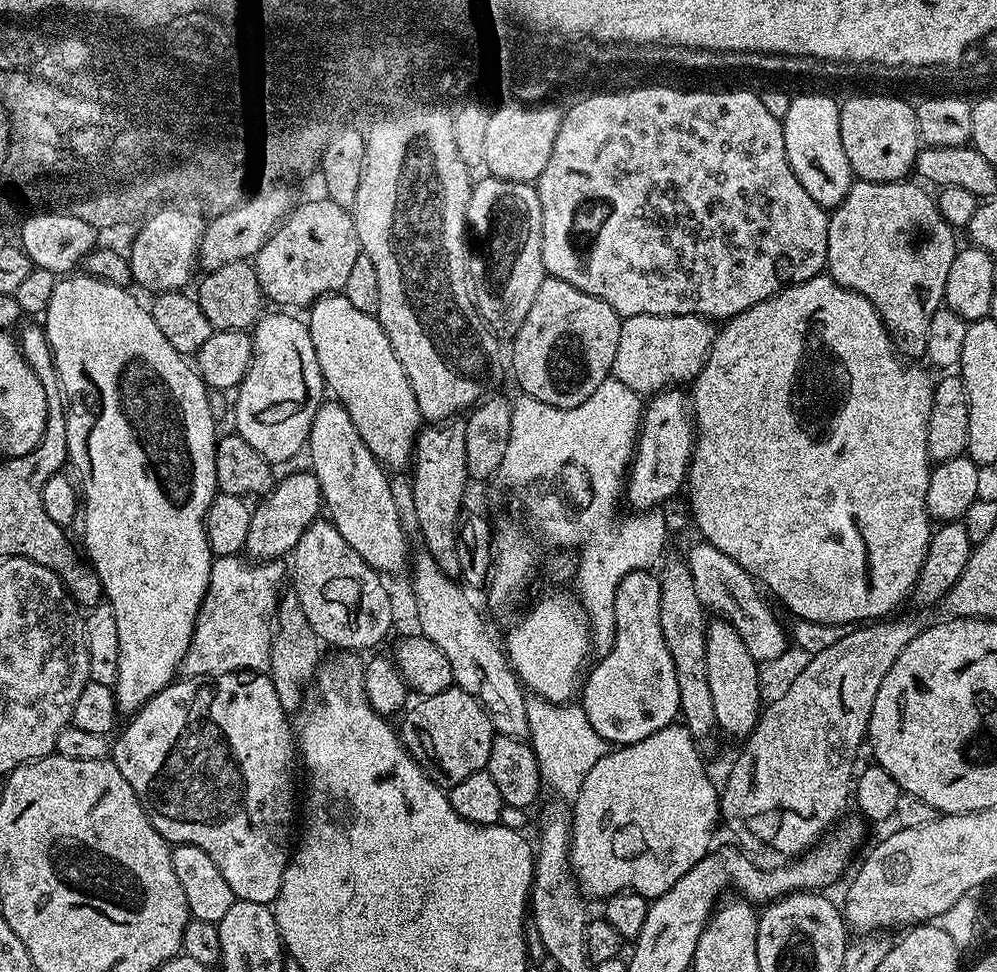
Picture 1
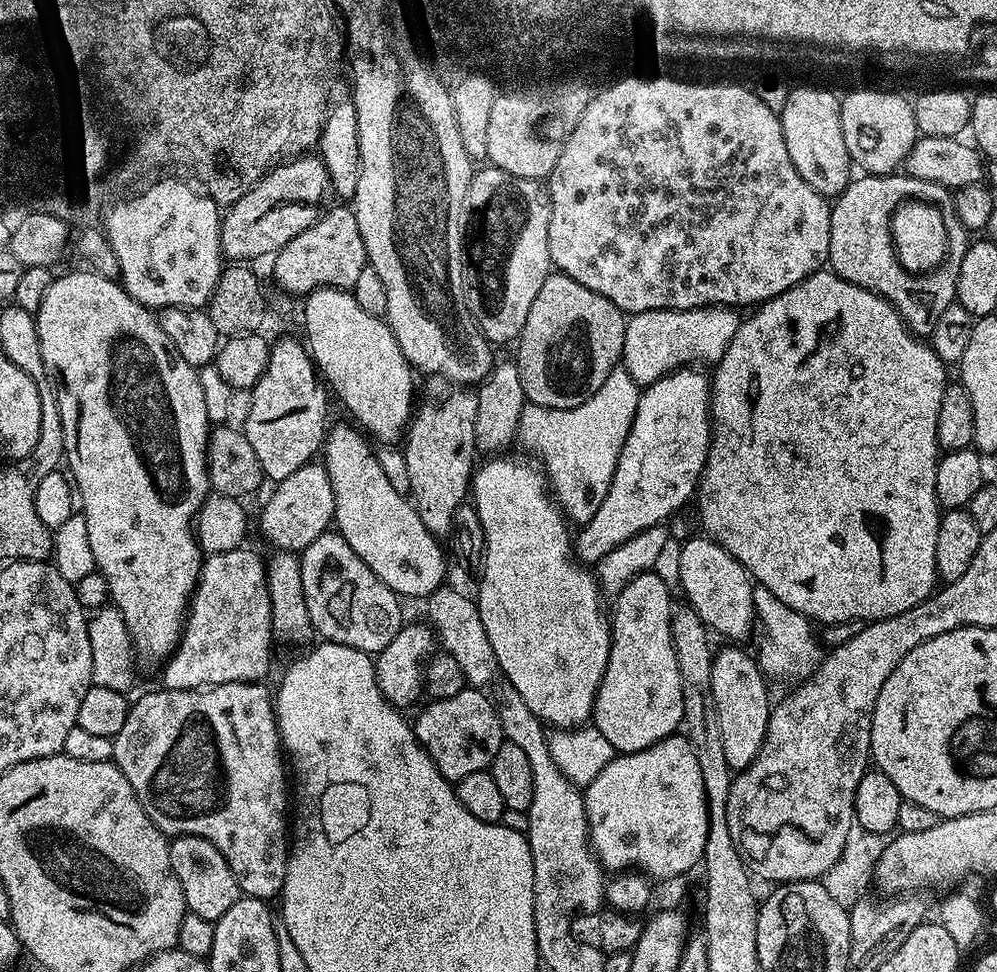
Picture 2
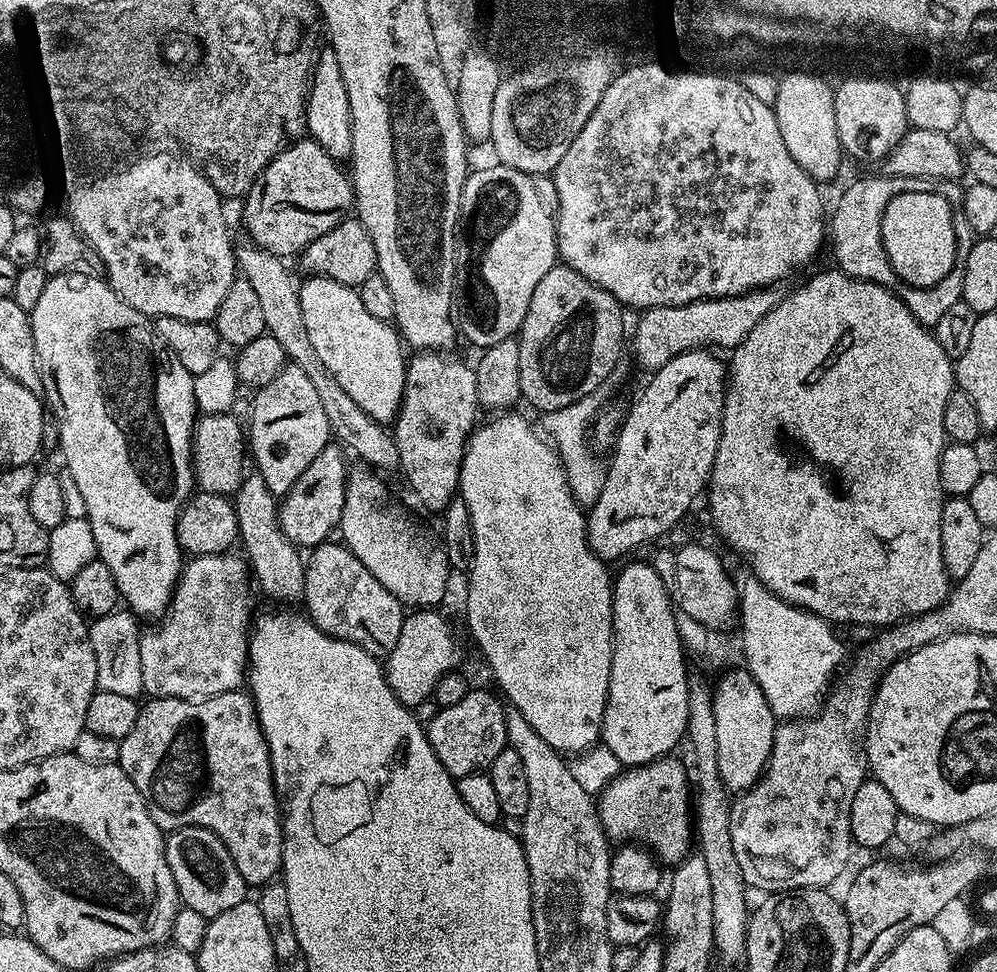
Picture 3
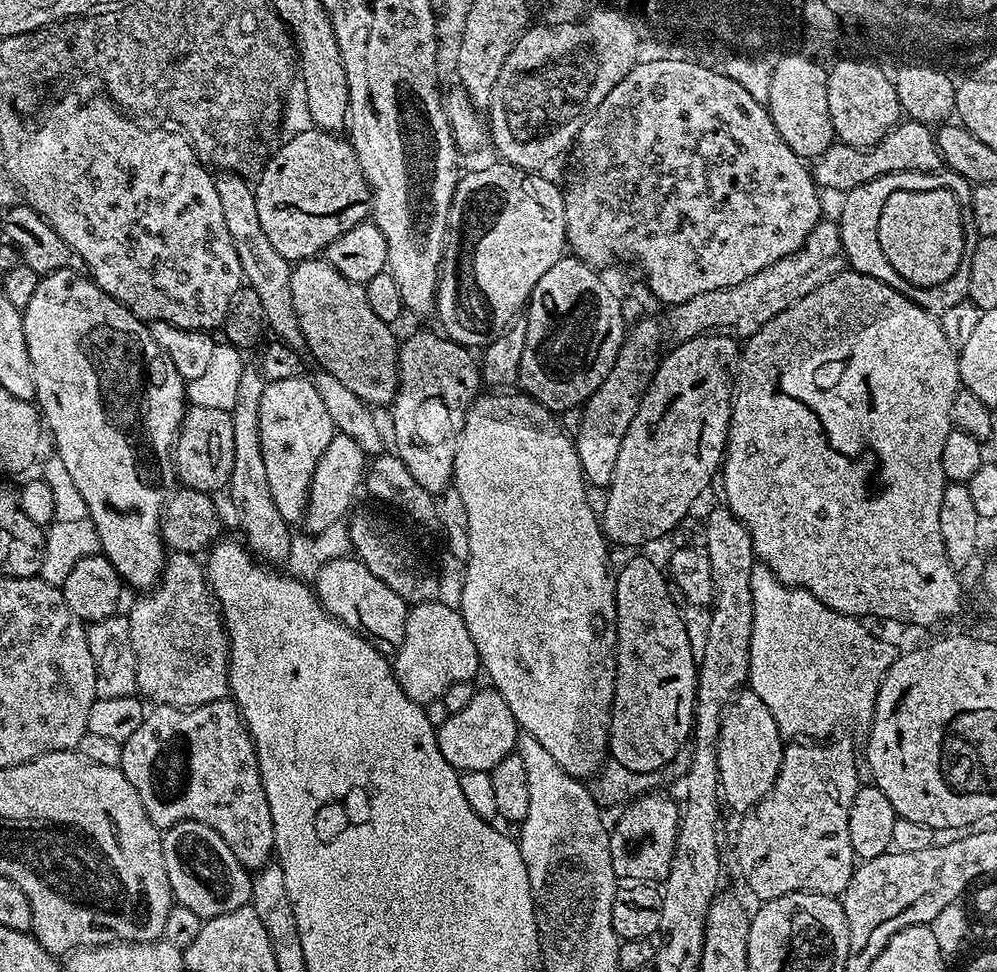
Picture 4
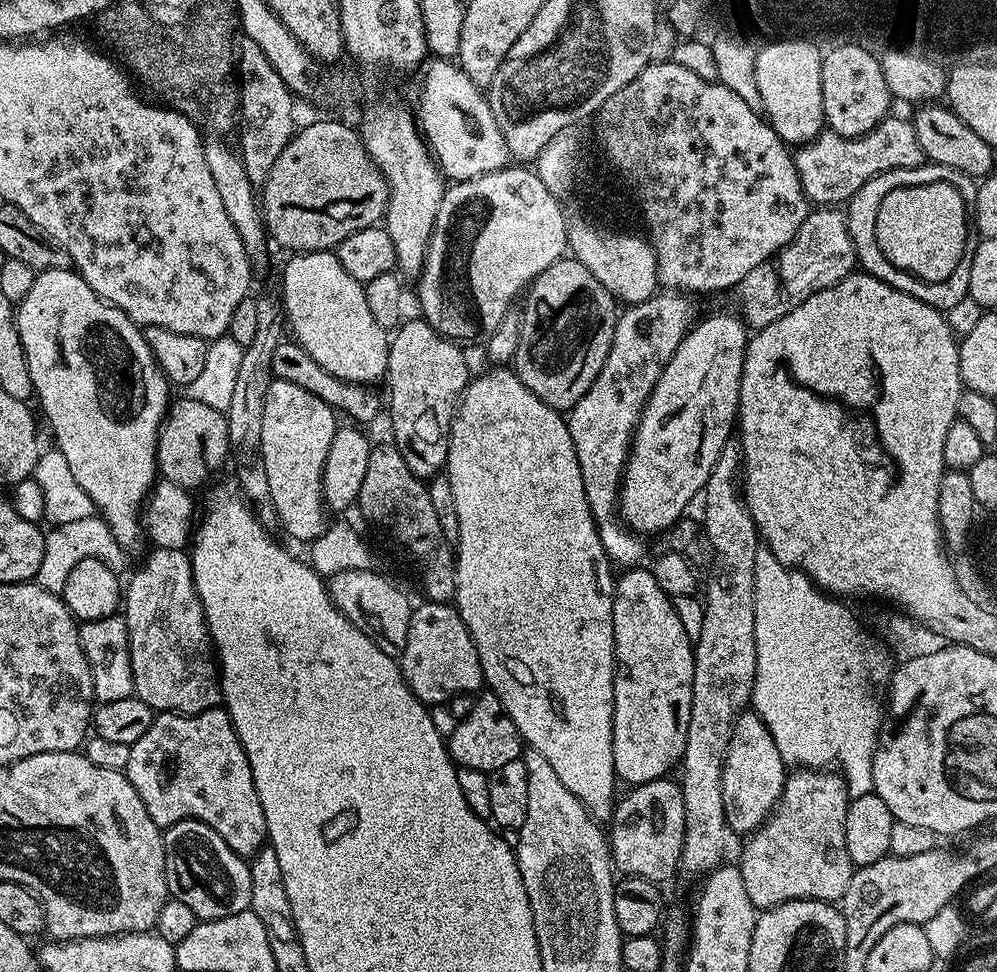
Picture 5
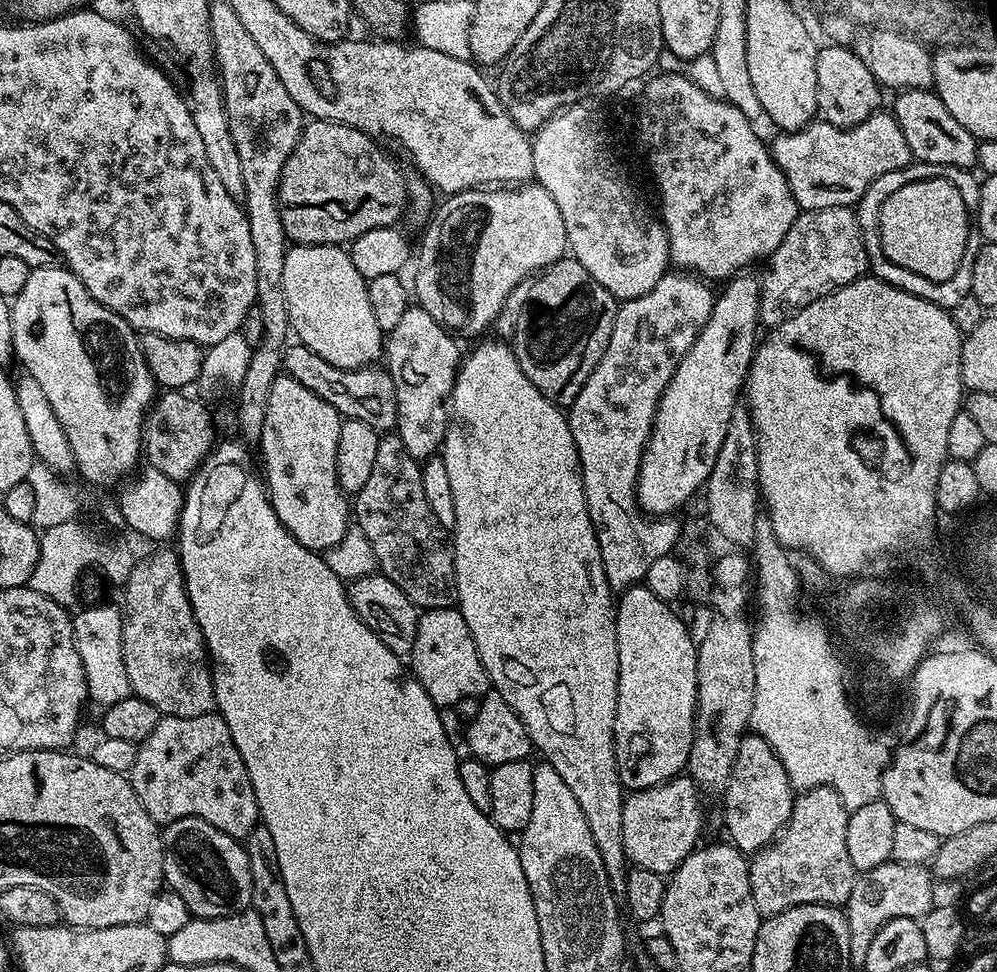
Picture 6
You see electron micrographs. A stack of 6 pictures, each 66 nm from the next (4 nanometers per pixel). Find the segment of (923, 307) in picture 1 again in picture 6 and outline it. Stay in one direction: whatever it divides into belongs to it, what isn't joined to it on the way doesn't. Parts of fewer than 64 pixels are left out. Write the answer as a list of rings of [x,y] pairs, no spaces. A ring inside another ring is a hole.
[[[913,162],[907,168],[890,170],[890,174],[882,174],[882,178],[874,178],[874,182],[870,182],[870,186],[862,194],[862,198],[857,200],[854,205],[856,221],[862,230],[862,242],[866,246],[871,275],[876,276],[879,280],[885,280],[890,286],[906,290],[918,298],[926,298],[926,302],[934,302],[939,308],[950,310],[954,306],[958,306],[958,302],[962,302],[962,298],[970,296],[972,294],[972,287],[970,286],[971,275],[974,271],[974,258],[978,258],[979,243],[968,243],[961,264],[950,278],[946,279],[946,281],[930,281],[930,279],[924,278],[911,270],[903,269],[902,266],[895,265],[894,262],[888,260],[882,250],[882,238],[879,232],[879,212],[886,198],[889,198],[890,194],[894,194],[896,190],[900,190],[902,186],[906,186],[907,183],[912,183],[915,180],[934,179],[936,177],[944,177],[958,188],[958,193],[962,194],[964,200],[975,202],[980,199],[981,185],[978,176],[976,180],[975,175],[977,176],[975,171],[959,168],[958,166],[938,166],[937,164]]]

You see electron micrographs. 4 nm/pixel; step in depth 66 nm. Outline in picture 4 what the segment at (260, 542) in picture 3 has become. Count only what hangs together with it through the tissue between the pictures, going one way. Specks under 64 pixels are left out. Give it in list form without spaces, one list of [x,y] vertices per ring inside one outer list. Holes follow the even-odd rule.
[[[245,366],[242,370],[238,398],[231,411],[234,422],[234,470],[226,489],[226,496],[232,499],[232,508],[236,511],[237,522],[240,523],[241,534],[239,535],[247,544],[253,557],[269,565],[280,566],[288,559],[294,532],[293,529],[288,529],[291,528],[289,520],[282,518],[278,505],[270,494],[270,481],[266,478],[266,465],[262,458],[258,414],[262,410],[262,390],[265,383],[259,367]]]

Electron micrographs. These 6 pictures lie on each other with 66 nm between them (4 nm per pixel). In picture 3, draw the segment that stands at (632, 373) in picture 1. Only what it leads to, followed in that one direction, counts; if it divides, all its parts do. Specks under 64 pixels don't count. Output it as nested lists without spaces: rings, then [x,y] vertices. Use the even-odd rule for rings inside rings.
[[[775,287],[756,288],[753,292],[743,292],[741,296],[719,296],[713,300],[695,300],[682,306],[662,306],[661,308],[649,308],[644,316],[636,324],[636,333],[631,333],[630,348],[636,355],[636,360],[647,370],[655,370],[666,366],[670,358],[678,358],[678,354],[689,352],[695,348],[704,348],[712,345],[717,349],[731,350],[740,345],[774,310],[782,296],[776,293]]]

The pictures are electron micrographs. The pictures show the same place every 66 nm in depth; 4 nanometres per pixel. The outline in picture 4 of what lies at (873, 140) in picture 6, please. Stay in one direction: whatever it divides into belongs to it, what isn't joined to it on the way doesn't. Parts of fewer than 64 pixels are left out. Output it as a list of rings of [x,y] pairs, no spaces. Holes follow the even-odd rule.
[[[901,119],[896,127],[891,128],[878,143],[869,149],[855,148],[849,144],[833,143],[824,151],[814,164],[814,179],[821,189],[832,187],[837,194],[850,191],[854,186],[862,186],[862,182],[870,182],[879,176],[895,172],[938,172],[942,161],[936,145],[936,137],[929,125]]]

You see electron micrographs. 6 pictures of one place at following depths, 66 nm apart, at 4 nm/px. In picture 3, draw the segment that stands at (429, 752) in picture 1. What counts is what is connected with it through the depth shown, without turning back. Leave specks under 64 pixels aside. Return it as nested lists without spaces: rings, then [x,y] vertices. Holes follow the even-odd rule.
[[[473,687],[466,698],[462,698],[462,702],[454,702],[454,706],[436,710],[432,721],[427,721],[430,746],[434,754],[438,754],[438,762],[442,762],[442,766],[446,766],[454,778],[487,770],[507,745],[506,708],[501,697],[495,691],[492,692]]]

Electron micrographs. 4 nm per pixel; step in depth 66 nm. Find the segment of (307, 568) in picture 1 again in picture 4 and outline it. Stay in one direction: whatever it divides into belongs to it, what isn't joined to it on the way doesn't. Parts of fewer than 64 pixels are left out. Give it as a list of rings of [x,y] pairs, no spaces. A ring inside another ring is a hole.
[[[344,556],[326,562],[315,576],[314,591],[321,606],[334,619],[341,620],[347,628],[354,630],[362,639],[374,645],[382,655],[389,658],[395,657],[396,651],[402,646],[402,638],[406,638],[406,618],[409,605],[405,604],[404,599],[398,594],[394,594],[394,590],[390,590],[390,586],[386,586],[382,578],[370,574],[370,570],[360,559]]]

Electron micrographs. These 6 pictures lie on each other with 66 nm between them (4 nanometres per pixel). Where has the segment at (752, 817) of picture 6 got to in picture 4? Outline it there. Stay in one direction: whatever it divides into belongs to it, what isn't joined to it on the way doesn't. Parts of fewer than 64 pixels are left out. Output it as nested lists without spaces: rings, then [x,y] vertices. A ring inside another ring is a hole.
[[[750,690],[736,693],[731,704],[724,709],[718,754],[718,774],[720,775],[720,795],[737,814],[749,812],[774,786],[780,773],[785,739],[774,722],[774,714],[766,710],[766,702]]]

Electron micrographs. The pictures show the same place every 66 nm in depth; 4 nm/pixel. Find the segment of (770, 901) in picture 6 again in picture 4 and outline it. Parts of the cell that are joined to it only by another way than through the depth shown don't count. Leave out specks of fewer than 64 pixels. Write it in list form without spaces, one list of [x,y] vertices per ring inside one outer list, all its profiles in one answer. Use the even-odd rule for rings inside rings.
[[[836,740],[831,742],[792,742],[784,749],[782,766],[774,786],[765,796],[754,805],[749,812],[743,813],[740,824],[740,833],[736,836],[736,860],[740,863],[740,872],[744,875],[744,880],[748,883],[748,888],[757,896],[757,901],[763,902],[782,898],[782,894],[791,892],[817,892],[827,896],[839,897],[848,889],[848,883],[854,871],[854,857],[850,846],[850,802],[854,802],[854,794],[862,786],[860,772],[856,769],[856,752],[852,749],[852,744],[848,740]]]

